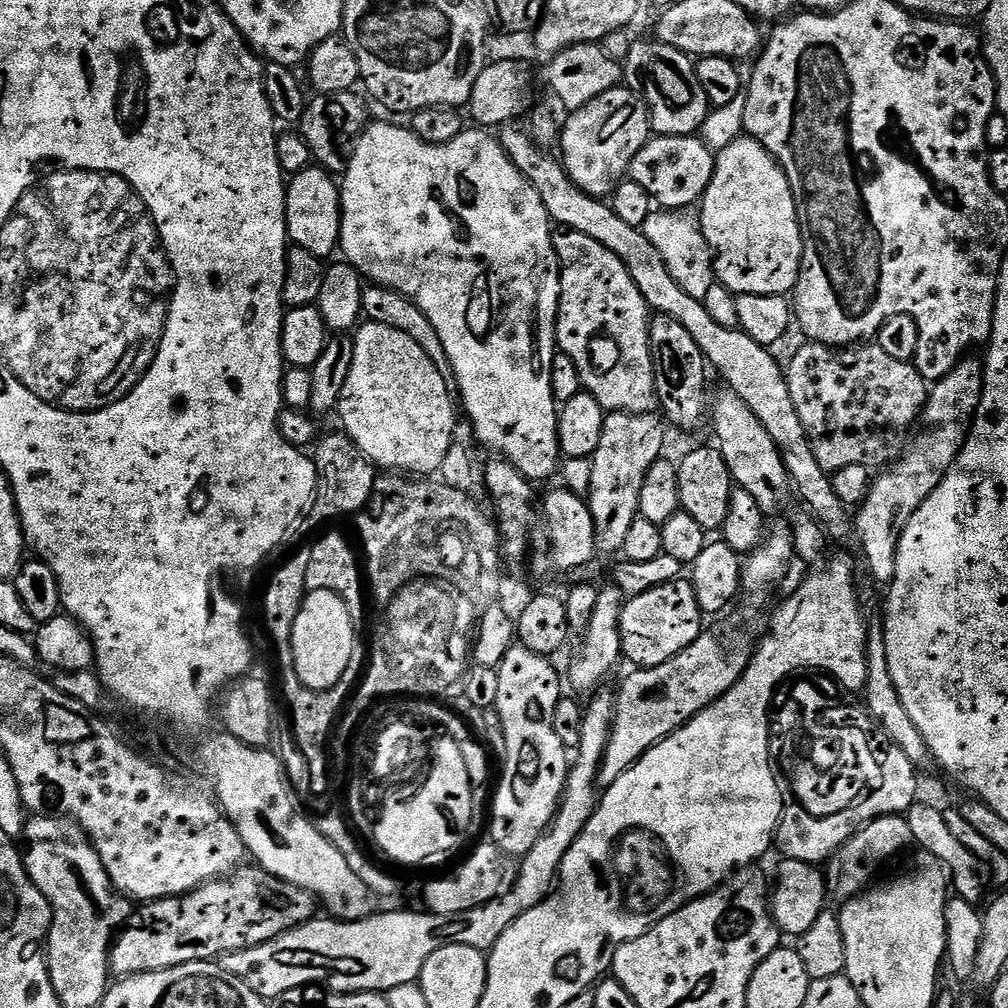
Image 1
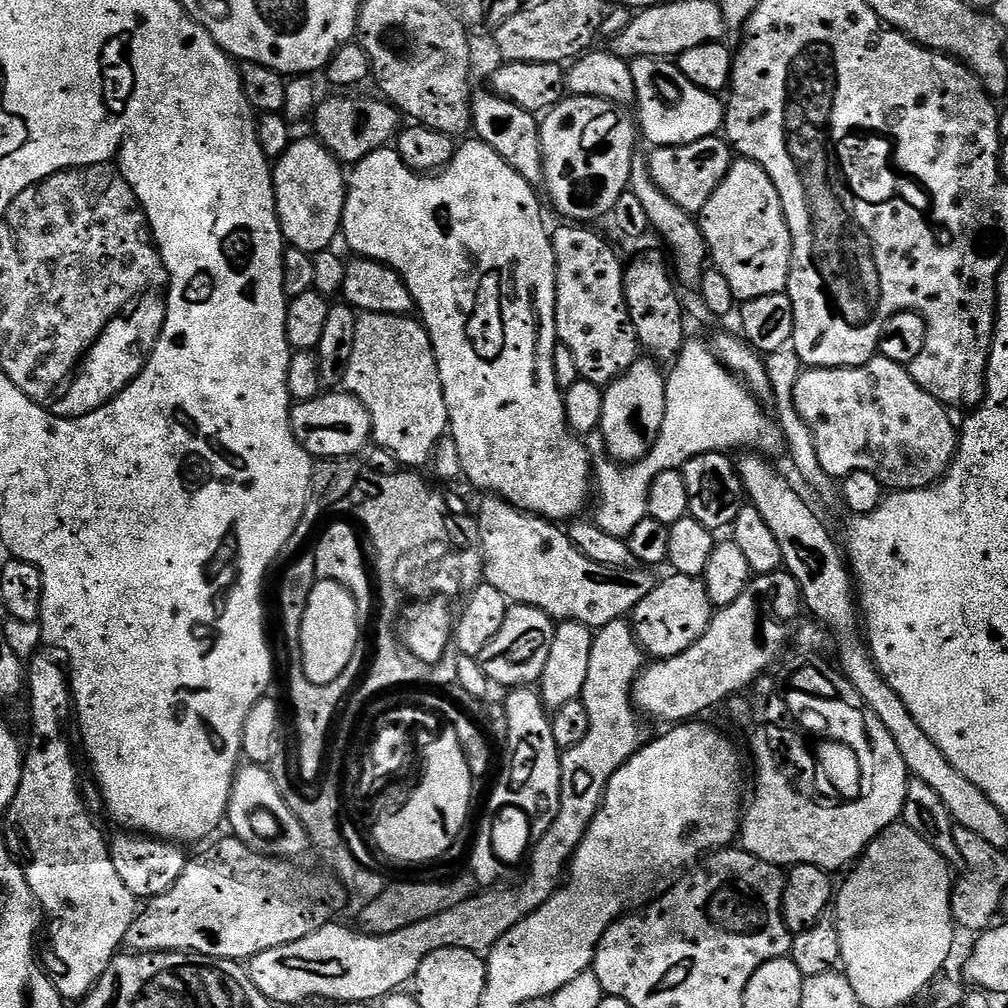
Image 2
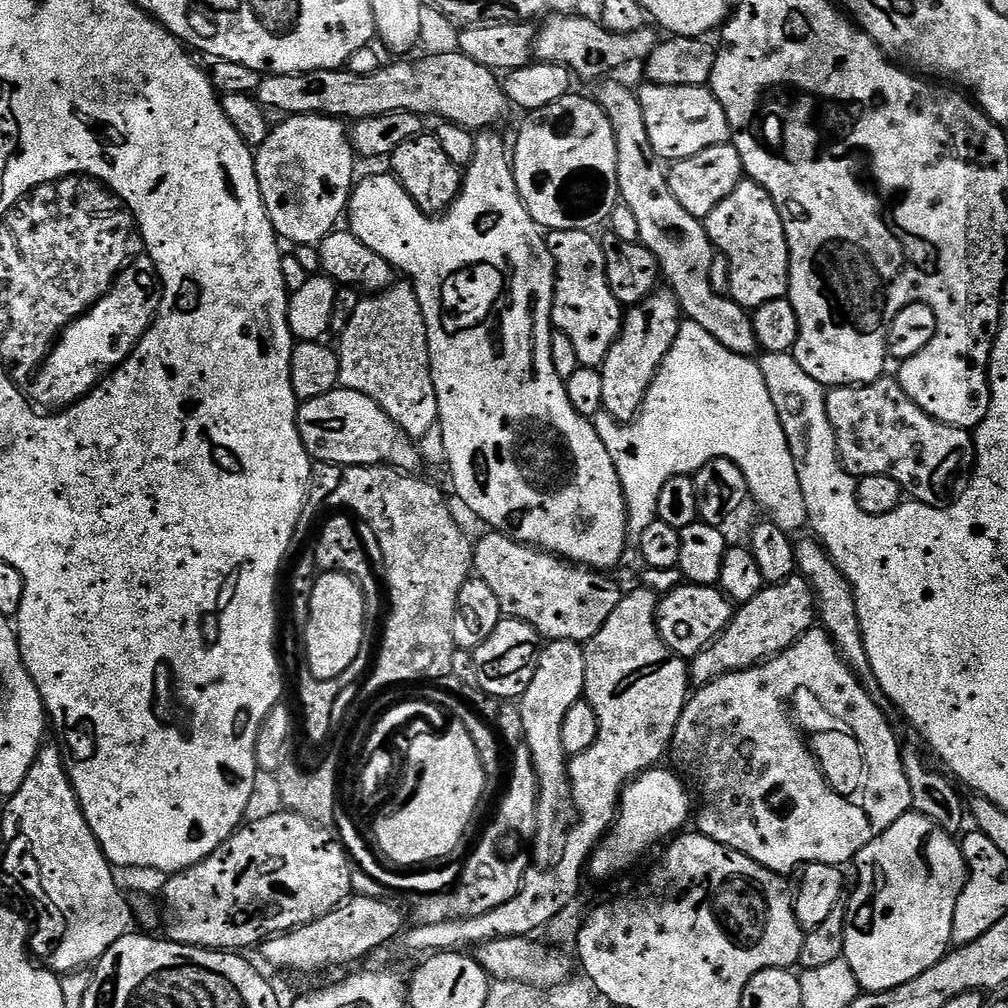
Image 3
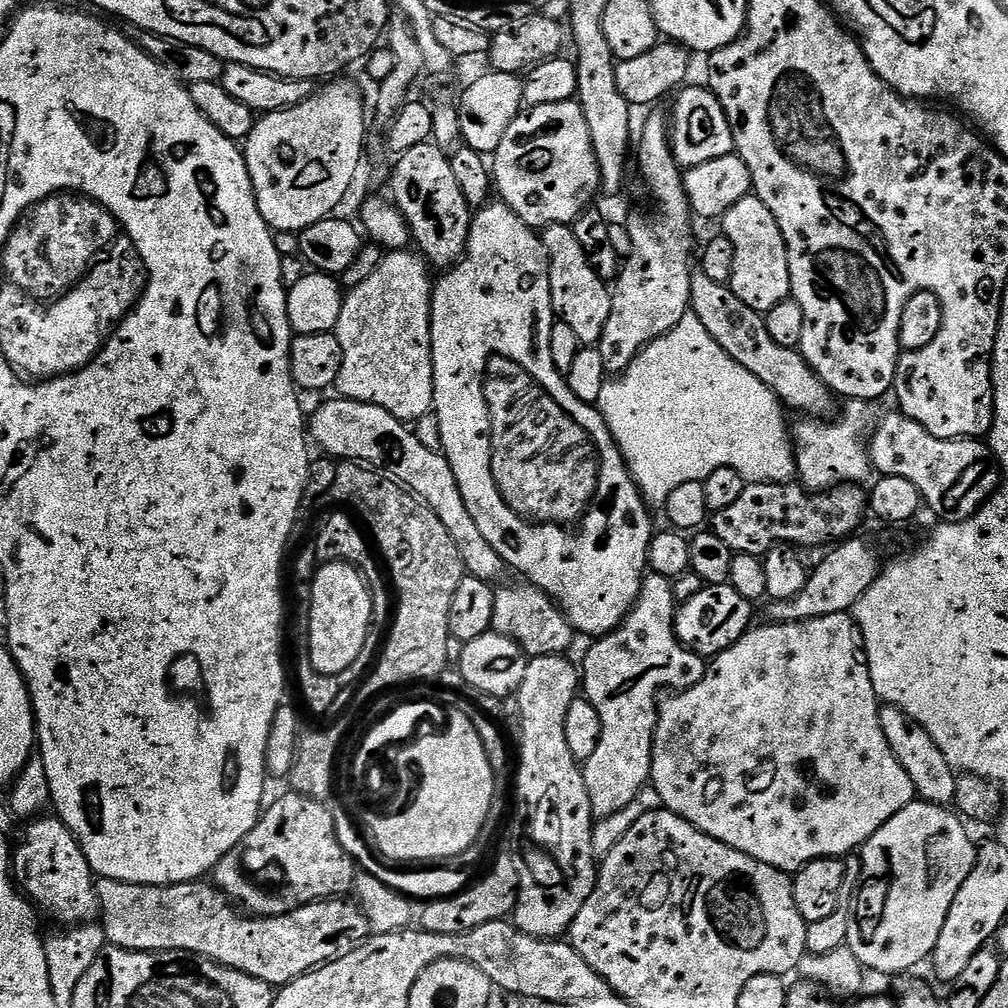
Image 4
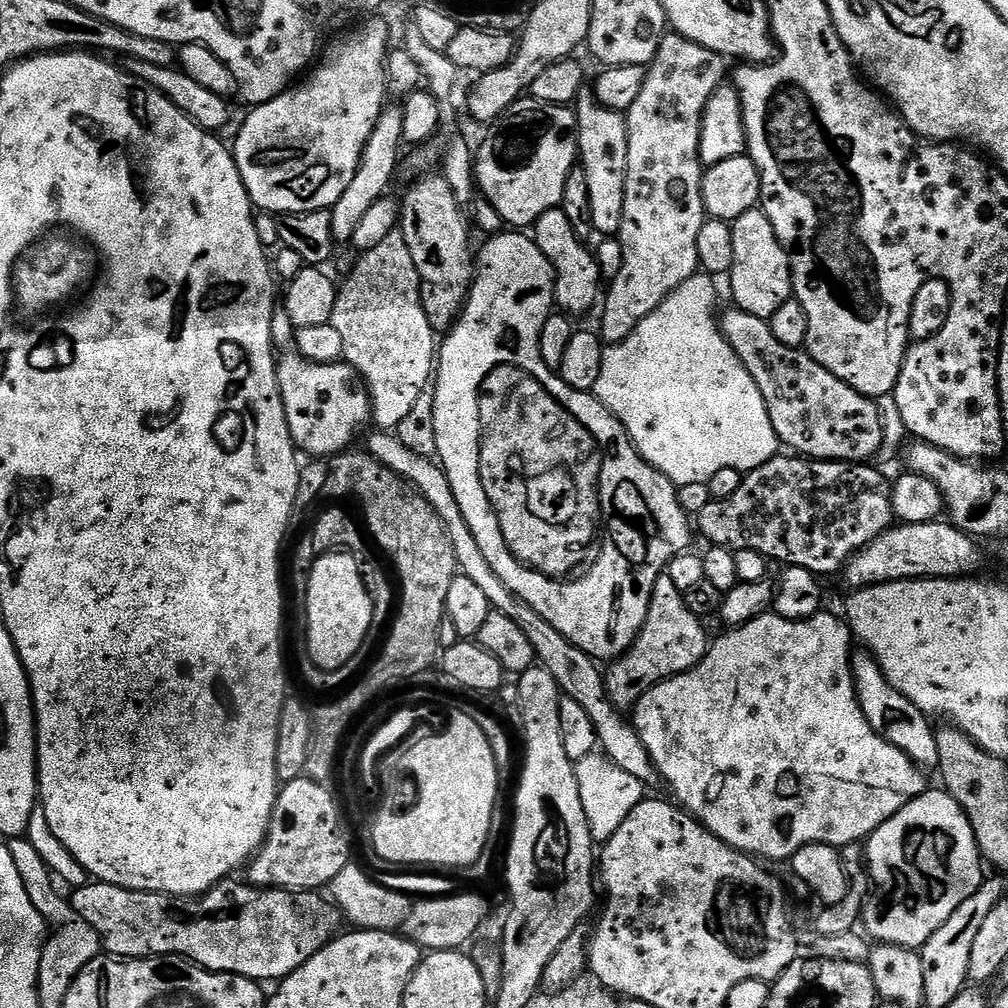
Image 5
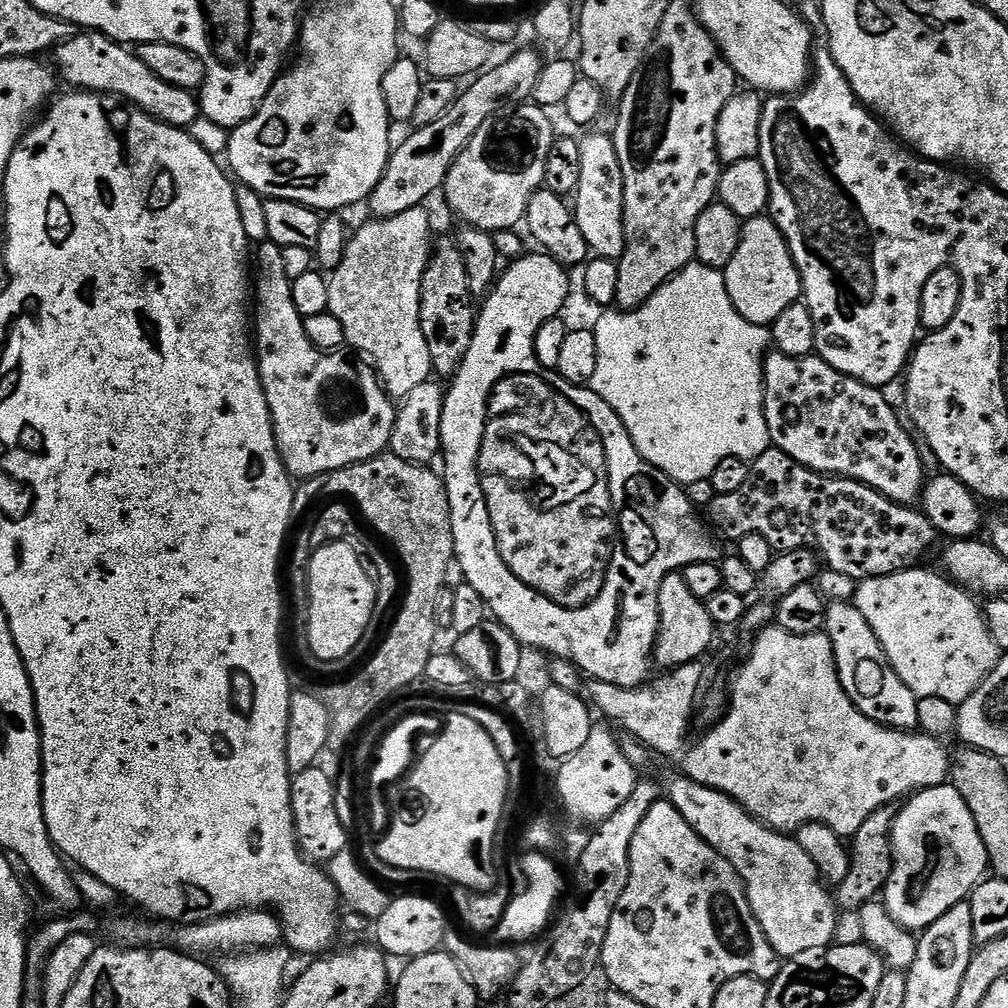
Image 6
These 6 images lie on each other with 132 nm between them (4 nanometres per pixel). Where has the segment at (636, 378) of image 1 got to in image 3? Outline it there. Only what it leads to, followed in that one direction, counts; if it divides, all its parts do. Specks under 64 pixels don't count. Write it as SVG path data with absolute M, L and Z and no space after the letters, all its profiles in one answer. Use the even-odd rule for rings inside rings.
M558 230L557 232L549 231L546 239L550 254L556 263L556 293L552 299L552 327L555 331L566 334L570 342L574 342L574 350L578 354L580 367L599 370L606 362L606 354L610 354L610 346L614 346L621 328L624 327L626 312L610 290L610 282L606 274L604 245L594 237L592 232L582 230Z

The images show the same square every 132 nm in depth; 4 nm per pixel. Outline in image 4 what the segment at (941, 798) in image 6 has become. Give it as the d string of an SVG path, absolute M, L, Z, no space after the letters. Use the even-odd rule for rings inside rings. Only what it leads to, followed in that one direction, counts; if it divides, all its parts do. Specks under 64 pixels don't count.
M913 802L859 849L860 889L848 912L846 947L854 950L854 958L869 973L908 974L915 964L931 957L938 934L946 926L946 914L976 865L977 845L972 844L963 823L947 807Z

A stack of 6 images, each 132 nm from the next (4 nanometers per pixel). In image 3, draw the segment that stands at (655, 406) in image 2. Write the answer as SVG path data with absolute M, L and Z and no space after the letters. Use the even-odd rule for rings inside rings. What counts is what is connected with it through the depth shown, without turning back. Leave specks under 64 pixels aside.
M668 290L657 291L647 296L641 304L631 305L627 309L624 327L621 328L614 346L610 346L606 362L599 369L602 374L603 411L609 412L621 422L634 420L639 415L656 371L662 366L666 354L670 354L674 338L678 338L681 323L680 303Z

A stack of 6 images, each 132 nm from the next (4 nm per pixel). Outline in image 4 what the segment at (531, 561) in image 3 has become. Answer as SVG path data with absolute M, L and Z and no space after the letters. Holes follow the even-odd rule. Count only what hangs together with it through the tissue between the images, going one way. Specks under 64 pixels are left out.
M505 583L495 589L494 618L492 619L491 631L516 642L529 658L558 656L567 653L569 651L567 648L572 644L572 636L574 637L571 622L556 607L555 600L549 600L548 596L534 587L533 584L519 583Z

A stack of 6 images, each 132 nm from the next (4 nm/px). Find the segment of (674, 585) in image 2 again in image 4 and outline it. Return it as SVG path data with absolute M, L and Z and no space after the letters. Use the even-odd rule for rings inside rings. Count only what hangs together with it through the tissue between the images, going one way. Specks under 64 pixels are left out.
M730 583L709 584L694 598L690 598L685 604L679 605L676 610L676 637L684 643L685 648L689 648L694 654L705 658L714 658L719 652L724 652L731 648L734 642L738 642L753 627L752 608L753 601L742 598L738 590Z

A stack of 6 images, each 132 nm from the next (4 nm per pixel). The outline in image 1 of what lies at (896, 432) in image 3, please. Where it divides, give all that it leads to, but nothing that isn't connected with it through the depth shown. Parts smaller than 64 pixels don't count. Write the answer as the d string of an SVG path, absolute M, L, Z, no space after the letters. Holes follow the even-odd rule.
M806 342L802 346L802 350L798 350L798 355L786 365L786 375L790 398L794 398L794 410L798 410L798 418L802 418L802 426L810 438L810 446L814 450L814 458L818 458L818 466L822 466L825 472L829 474L834 474L851 464L854 466L866 466L870 470L880 470L885 466L891 465L903 453L909 443L910 437L921 419L922 409L928 403L928 393L930 391L929 381L922 378L922 374L917 370L915 363L899 360L898 358L890 358L890 354L886 354L886 350L882 350L879 343L876 342L864 342L859 346L842 347L835 350L829 348L827 344Z

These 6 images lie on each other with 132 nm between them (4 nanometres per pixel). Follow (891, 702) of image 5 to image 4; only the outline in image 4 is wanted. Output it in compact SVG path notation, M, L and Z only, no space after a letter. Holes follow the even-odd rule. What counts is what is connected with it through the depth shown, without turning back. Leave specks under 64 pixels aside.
M884 704L881 707L880 725L882 734L886 734L886 742L894 758L898 758L906 774L910 774L910 782L914 782L916 796L925 804L951 805L955 798L958 773L950 766L950 762L946 762L946 754L938 750L934 738L930 738L930 734L926 734L924 727L914 722L914 718L910 718L910 714L906 714L893 704Z

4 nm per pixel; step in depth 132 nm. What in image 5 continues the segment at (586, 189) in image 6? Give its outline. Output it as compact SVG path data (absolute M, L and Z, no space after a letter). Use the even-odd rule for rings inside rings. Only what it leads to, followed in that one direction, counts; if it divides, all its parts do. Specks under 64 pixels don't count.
M584 94L579 97L578 105L575 109L576 114L576 130L578 133L578 164L579 167L584 169L586 174L586 182L590 185L590 218L592 219L593 229L597 233L601 232L599 235L604 238L612 238L619 233L620 227L622 226L622 218L624 217L624 191L626 190L626 170L628 169L628 121L625 119L621 113L610 110L609 108L604 108L597 102L595 95Z

